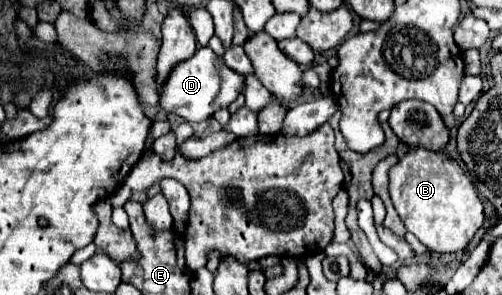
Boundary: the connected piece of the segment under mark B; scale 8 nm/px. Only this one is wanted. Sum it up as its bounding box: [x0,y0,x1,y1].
[389,147,483,253]

